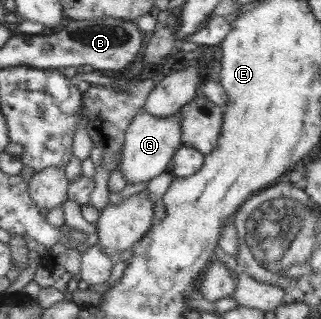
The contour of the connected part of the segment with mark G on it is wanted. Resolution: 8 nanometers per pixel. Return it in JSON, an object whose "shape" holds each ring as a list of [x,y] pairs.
{"shape":[[[144,108],[139,109],[134,119],[127,125],[118,168],[116,168],[122,174],[126,184],[144,183],[168,170],[172,154],[181,146],[180,120],[180,110],[166,117],[156,117],[145,112]]]}

